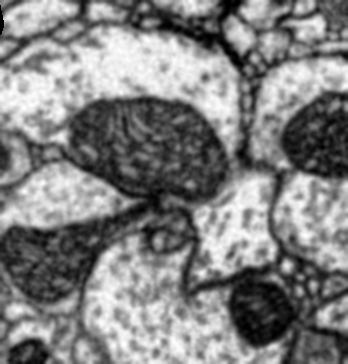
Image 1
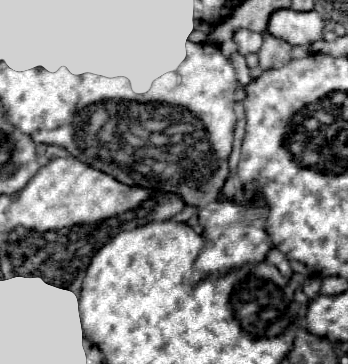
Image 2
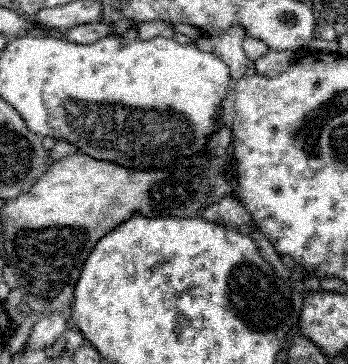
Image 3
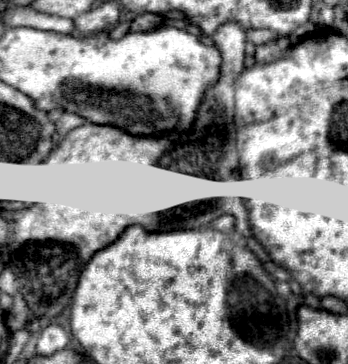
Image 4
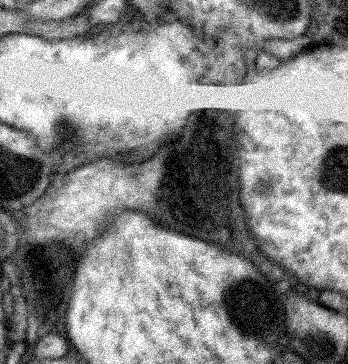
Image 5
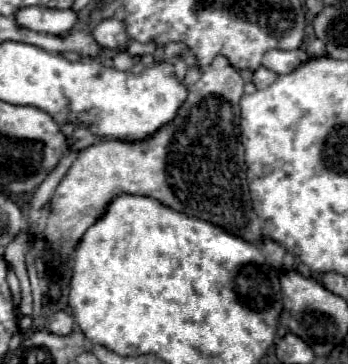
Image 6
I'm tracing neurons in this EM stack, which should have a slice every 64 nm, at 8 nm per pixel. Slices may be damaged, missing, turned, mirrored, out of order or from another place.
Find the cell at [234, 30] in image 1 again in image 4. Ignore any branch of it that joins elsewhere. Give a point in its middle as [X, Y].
[258, 36]

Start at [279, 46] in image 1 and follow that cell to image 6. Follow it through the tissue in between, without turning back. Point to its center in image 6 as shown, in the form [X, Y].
[263, 78]

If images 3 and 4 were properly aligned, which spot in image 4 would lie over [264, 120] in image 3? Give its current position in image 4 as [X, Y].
[265, 106]

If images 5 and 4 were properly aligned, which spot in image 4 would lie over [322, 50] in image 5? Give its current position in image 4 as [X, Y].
[321, 41]

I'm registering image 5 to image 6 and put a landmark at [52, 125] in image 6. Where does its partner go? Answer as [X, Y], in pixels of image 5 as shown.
[49, 146]

